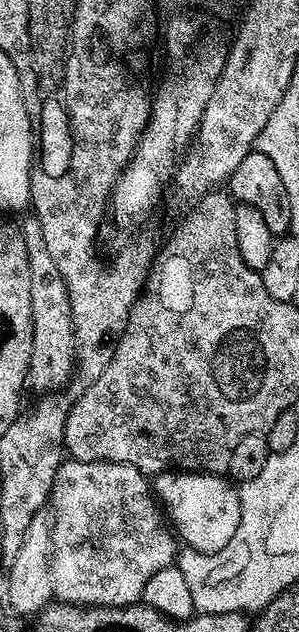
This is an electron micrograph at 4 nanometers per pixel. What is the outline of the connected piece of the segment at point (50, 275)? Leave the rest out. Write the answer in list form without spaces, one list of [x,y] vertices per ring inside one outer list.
[[[29,215],[25,225],[20,226],[20,231],[27,247],[27,263],[31,271],[31,363],[27,385],[37,395],[48,395],[64,390],[75,373],[77,348],[73,334],[71,299],[67,283],[63,275],[59,275],[59,266],[51,260],[51,254],[47,251],[43,227],[39,227],[36,216]]]

